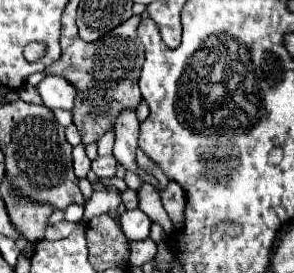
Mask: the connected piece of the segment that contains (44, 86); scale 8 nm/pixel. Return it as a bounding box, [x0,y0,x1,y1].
[37,77,75,111]

